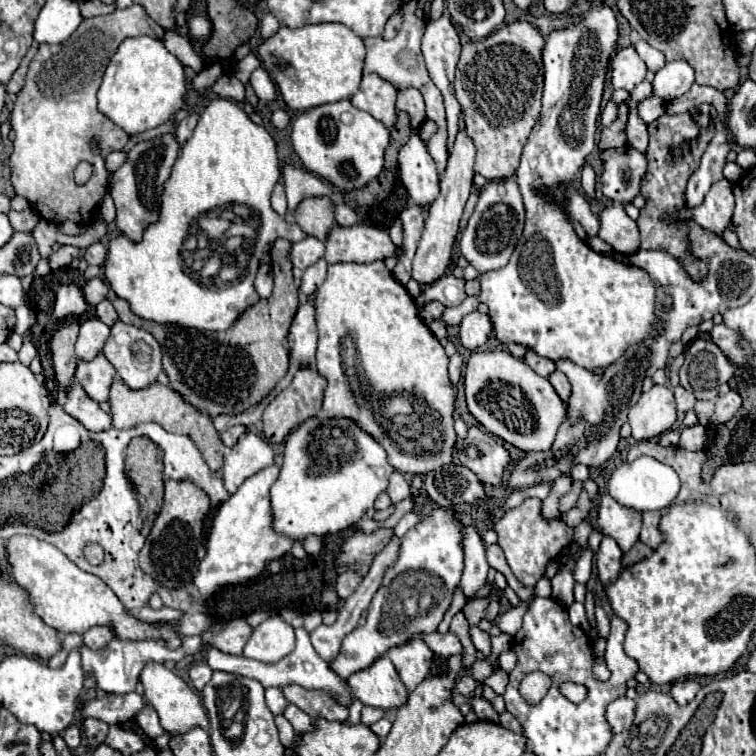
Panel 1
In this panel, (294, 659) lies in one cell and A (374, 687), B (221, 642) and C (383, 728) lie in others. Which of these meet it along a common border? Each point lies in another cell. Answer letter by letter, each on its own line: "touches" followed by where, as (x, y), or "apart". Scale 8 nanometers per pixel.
A: touches (349, 686)
B: touches (226, 652)
C: apart

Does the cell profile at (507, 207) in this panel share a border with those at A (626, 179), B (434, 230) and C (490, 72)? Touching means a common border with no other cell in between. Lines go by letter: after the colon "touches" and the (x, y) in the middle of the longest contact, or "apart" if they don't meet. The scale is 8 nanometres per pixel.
A: apart
B: touches (457, 240)
C: touches (501, 179)

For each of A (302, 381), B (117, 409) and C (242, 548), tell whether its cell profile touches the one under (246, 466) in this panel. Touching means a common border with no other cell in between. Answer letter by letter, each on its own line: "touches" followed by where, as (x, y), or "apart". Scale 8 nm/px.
A: touches (265, 438)
B: touches (223, 463)
C: touches (251, 476)

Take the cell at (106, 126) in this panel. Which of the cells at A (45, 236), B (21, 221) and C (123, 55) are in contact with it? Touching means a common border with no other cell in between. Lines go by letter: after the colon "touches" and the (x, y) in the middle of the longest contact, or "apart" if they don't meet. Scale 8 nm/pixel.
A: touches (48, 220)
B: touches (36, 211)
C: touches (104, 73)

